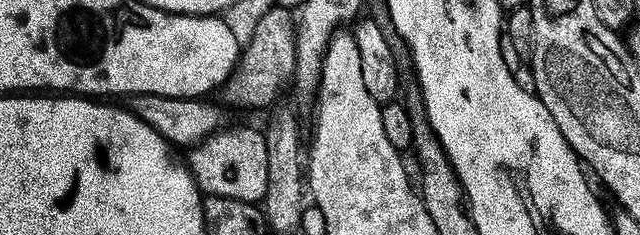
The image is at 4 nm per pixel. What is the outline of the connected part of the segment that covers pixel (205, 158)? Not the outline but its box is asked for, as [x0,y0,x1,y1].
[186,127,269,204]

